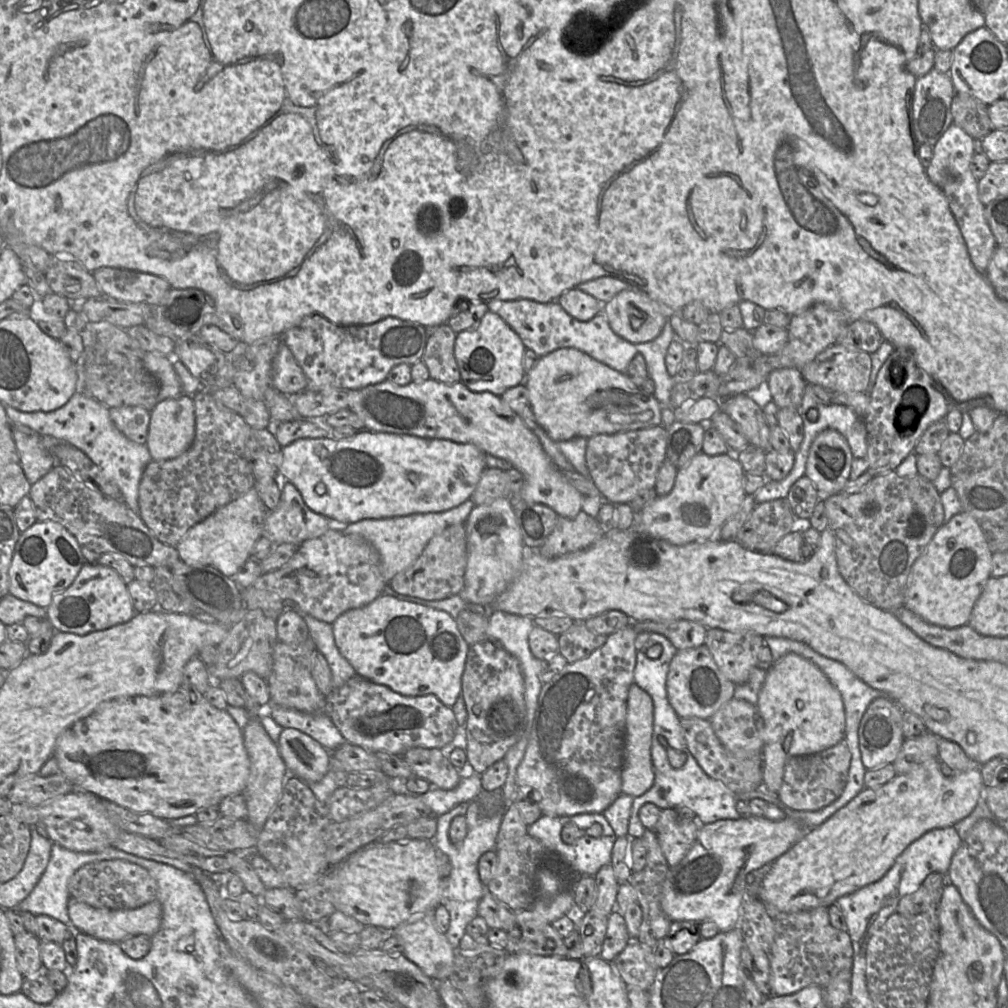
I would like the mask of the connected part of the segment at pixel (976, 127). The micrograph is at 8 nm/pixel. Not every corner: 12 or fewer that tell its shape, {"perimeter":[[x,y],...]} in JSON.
{"perimeter":[[955,92],[953,122],[973,139],[994,129],[988,106]]}

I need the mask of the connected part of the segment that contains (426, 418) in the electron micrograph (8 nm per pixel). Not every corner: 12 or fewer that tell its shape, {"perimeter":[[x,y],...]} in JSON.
{"perimeter":[[389,380],[348,392],[364,430],[471,443],[575,518],[584,495],[500,396]]}

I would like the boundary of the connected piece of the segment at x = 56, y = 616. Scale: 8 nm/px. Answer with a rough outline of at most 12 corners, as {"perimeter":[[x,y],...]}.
{"perimeter":[[85,562],[46,608],[55,631],[86,635],[136,611],[113,568]]}

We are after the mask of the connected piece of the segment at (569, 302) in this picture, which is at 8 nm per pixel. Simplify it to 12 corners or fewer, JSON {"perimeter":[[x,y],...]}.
{"perimeter":[[578,288],[556,301],[570,316],[589,321],[603,304]]}

